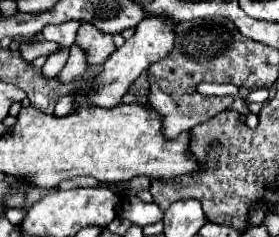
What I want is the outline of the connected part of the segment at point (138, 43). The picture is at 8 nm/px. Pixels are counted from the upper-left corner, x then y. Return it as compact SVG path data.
M146 17L144 21L140 21L140 25L136 27L134 35L122 47L118 47L112 53L112 57L108 57L108 61L104 63L102 73L94 81L90 81L90 87L96 87L96 93L88 95L88 97L78 97L76 107L102 105L102 107L110 109L110 107L118 105L122 95L128 93L128 89L134 83L134 79L142 71L148 71L148 67L152 63L164 59L172 51L174 41L176 41L176 25L172 25L172 21L164 21L164 17Z

